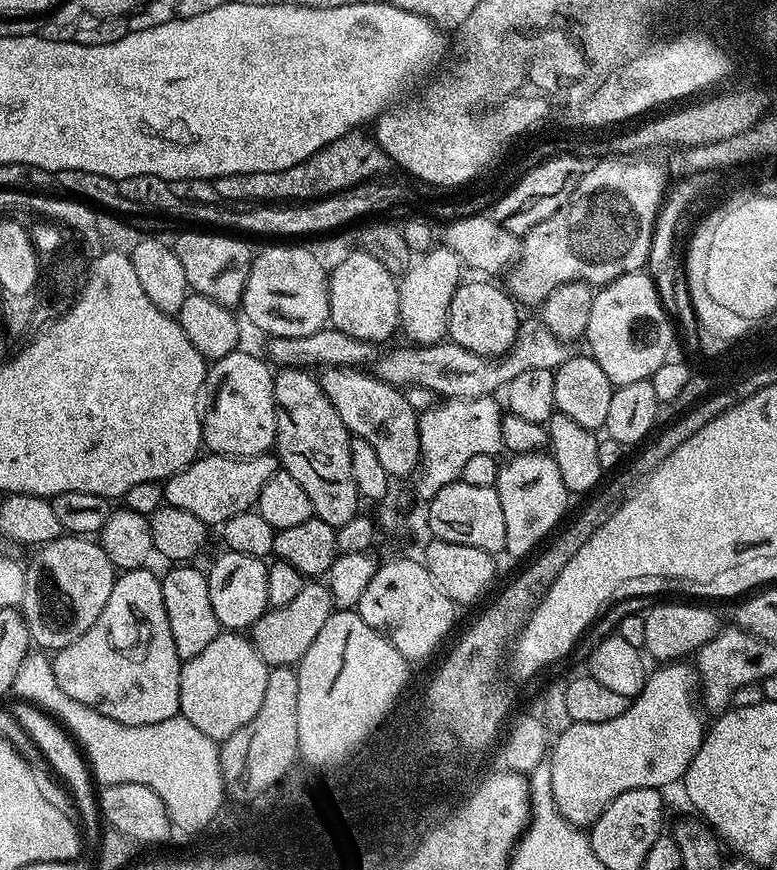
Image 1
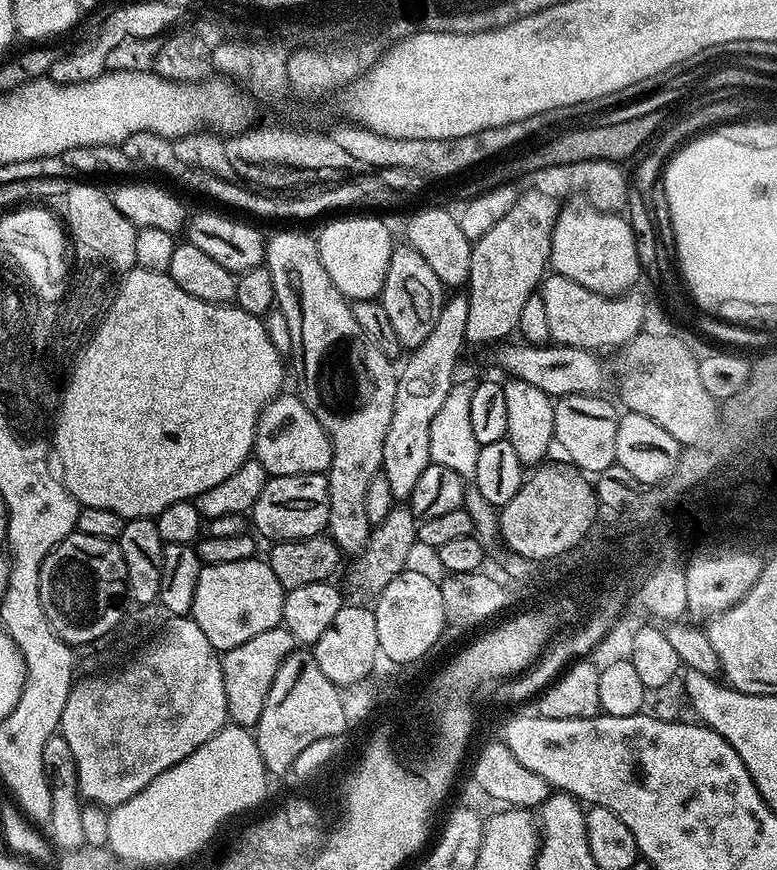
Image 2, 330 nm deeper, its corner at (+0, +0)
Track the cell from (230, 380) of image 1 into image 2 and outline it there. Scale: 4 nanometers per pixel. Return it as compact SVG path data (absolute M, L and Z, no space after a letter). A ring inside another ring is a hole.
M281 394L275 396L260 412L256 423L256 447L254 458L268 471L269 477L327 473L332 457L330 438L322 430L322 422L310 414L299 395Z

